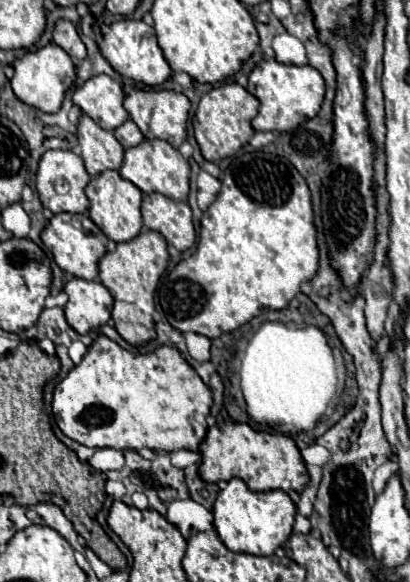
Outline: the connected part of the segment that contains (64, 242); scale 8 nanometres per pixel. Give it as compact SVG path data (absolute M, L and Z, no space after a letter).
M58 213L48 221L40 239L50 249L50 253L54 255L54 261L62 271L68 271L70 275L86 281L92 281L98 277L98 259L106 253L108 237L90 221L88 215Z

